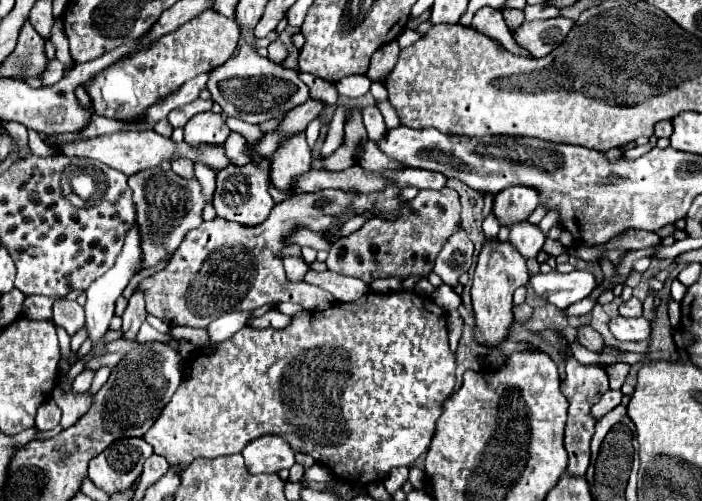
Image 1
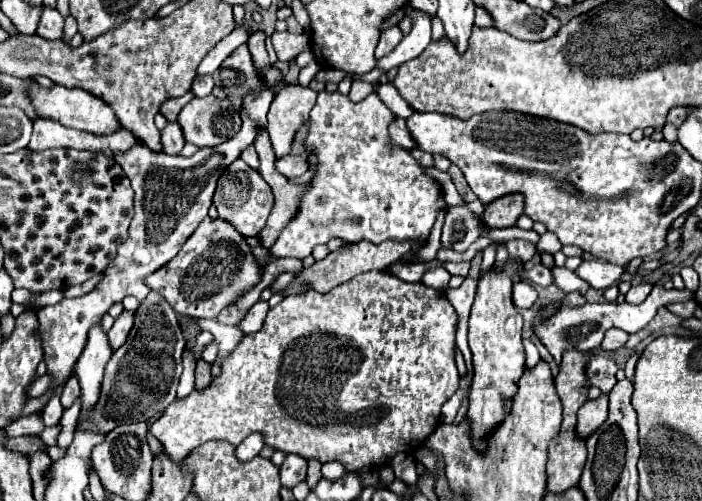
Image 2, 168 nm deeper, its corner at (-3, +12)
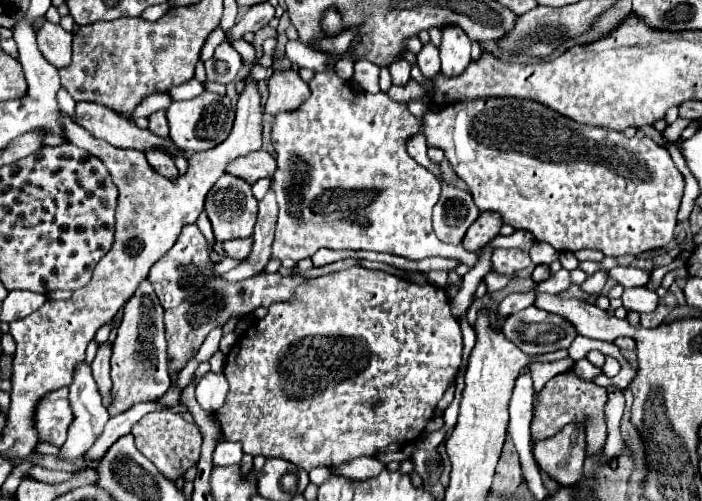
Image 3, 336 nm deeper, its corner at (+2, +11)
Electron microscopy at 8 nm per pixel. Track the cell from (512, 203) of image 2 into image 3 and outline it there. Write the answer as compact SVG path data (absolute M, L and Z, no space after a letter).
M481 213L479 219L471 225L471 229L463 237L463 249L471 253L479 253L495 235L499 235L503 221L495 213Z

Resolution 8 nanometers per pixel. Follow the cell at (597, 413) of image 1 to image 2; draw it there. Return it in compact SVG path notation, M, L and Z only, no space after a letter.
M600 394L596 400L588 400L580 410L578 410L578 434L582 438L590 436L598 426L604 424L608 416L608 394Z

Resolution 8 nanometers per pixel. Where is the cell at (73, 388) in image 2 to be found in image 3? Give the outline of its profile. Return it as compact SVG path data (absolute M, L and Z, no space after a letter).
M67 389L51 391L39 399L35 407L35 429L37 429L37 443L51 443L61 447L67 439L67 429L71 425L71 405L67 397Z

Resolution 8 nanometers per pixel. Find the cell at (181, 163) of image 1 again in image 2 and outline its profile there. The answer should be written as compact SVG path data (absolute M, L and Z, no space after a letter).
M168 122L168 126L162 130L162 146L166 154L180 154L186 140L180 132L180 126L176 122Z

